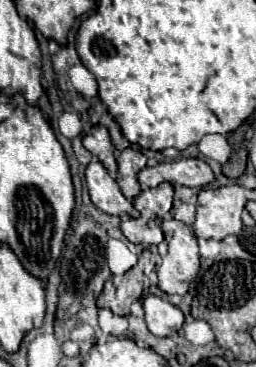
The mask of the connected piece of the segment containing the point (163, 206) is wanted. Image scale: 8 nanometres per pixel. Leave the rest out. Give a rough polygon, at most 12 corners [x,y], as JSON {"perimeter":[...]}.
{"perimeter":[[161,183],[133,199],[139,219],[121,223],[135,245],[164,240],[161,219],[173,206],[173,185]]}

